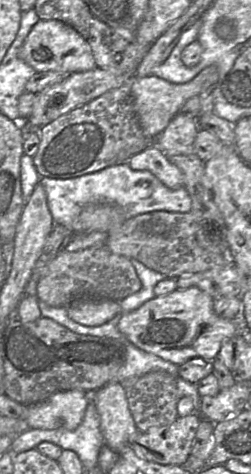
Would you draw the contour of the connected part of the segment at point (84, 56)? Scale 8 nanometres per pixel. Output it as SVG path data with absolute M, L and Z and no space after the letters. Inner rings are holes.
M40 19L27 35L18 56L36 70L60 72L84 72L95 69L96 62L91 47L72 26L60 20Z

